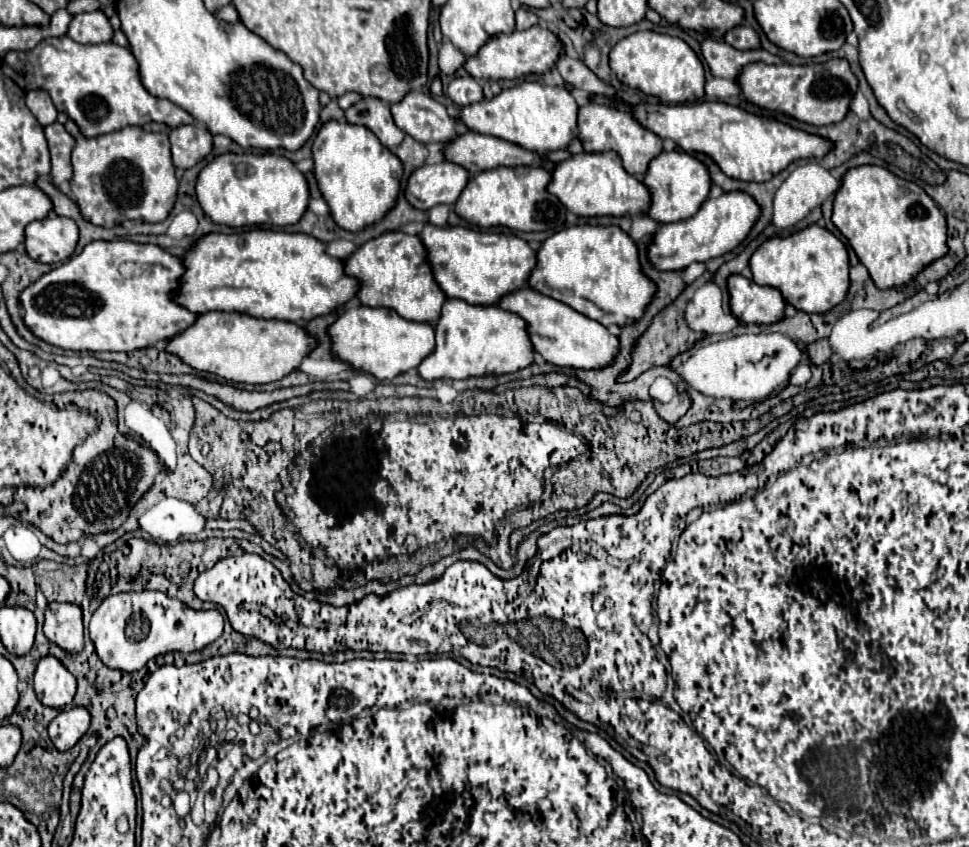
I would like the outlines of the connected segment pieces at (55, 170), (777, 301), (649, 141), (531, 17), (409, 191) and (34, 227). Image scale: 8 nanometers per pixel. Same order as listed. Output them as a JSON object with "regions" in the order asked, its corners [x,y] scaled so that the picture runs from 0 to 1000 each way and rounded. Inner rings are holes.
{"regions":[[[[55,144],[53,149],[46,151],[46,163],[51,168],[53,179],[53,210],[55,217],[63,222],[63,217],[71,217],[75,210],[75,203],[71,203],[71,191],[73,179],[77,175],[77,165],[61,144]]],[[[754,323],[750,328],[750,345],[754,368],[767,383],[798,383],[808,375],[810,354],[800,340],[783,338],[765,323]]],[[[610,120],[598,128],[595,151],[598,151],[595,163],[600,165],[604,179],[626,179],[626,177],[637,179],[643,189],[645,203],[649,203],[653,210],[662,210],[668,201],[668,194],[682,179],[682,163],[678,158],[657,146],[645,130],[635,130],[618,120]]],[[[536,9],[531,14],[531,24],[534,24],[534,28],[531,28],[534,35],[544,35],[544,33],[554,28],[554,19],[548,12],[544,12],[544,9]]],[[[467,191],[439,194],[420,213],[418,234],[426,246],[443,248],[453,241],[467,241],[484,213],[484,203]]],[[[53,253],[26,269],[26,295],[38,309],[59,312],[75,300],[79,281],[82,272],[73,257]]]]}

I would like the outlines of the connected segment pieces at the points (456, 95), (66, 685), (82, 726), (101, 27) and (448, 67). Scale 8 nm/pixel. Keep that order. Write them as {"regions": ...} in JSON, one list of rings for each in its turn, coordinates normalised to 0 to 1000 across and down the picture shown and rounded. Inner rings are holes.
{"regions":[[[[472,90],[472,92],[467,92],[465,99],[463,99],[461,111],[474,125],[482,125],[482,123],[498,118],[496,99],[490,92],[486,92],[486,90]]],[[[46,774],[38,784],[34,810],[38,824],[53,836],[67,836],[73,834],[79,813],[77,798],[57,777]]],[[[73,836],[59,843],[51,855],[51,871],[61,888],[75,883],[92,860],[92,841],[88,836]]],[[[104,12],[86,14],[75,19],[69,43],[82,52],[104,52],[115,47],[117,33]]],[[[457,45],[457,54],[453,59],[453,80],[459,87],[467,87],[472,80],[476,80],[480,73],[480,66],[461,47]]]]}

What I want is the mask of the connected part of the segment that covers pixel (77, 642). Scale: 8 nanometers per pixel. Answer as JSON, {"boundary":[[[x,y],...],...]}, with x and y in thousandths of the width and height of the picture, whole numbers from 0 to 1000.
{"boundary":[[[53,711],[46,725],[44,737],[46,753],[71,772],[84,770],[86,758],[86,732],[84,718],[77,713],[61,713]]]}

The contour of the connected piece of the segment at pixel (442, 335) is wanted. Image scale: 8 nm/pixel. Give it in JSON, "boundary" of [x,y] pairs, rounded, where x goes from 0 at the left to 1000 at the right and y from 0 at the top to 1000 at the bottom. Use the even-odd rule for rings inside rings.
{"boundary":[[[461,352],[457,357],[455,373],[449,383],[449,413],[430,432],[430,439],[434,446],[443,451],[453,446],[478,449],[478,446],[501,444],[501,442],[523,442],[523,439],[531,439],[546,432],[550,427],[550,418],[552,416],[542,392],[542,380],[536,373],[521,368],[515,361],[492,361],[474,352]]]}

